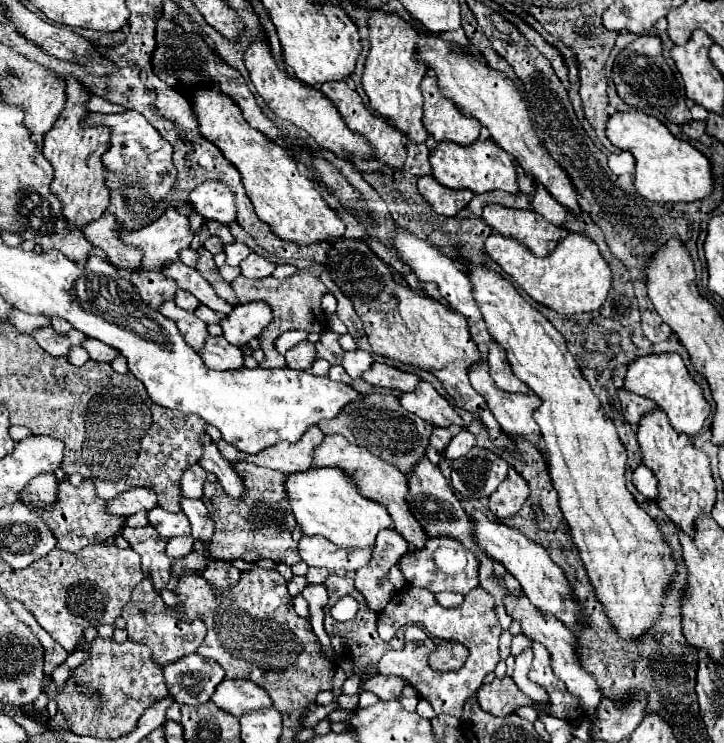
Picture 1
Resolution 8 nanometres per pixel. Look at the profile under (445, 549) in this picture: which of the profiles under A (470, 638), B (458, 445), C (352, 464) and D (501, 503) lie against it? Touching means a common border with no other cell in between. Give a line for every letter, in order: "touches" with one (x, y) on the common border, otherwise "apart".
A: touches (420, 587)
B: apart
C: touches (423, 545)
D: apart

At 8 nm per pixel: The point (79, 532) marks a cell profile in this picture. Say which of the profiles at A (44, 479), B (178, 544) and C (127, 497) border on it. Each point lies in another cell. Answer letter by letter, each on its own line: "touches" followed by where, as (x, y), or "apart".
A: touches (49, 505)
B: apart
C: touches (111, 514)

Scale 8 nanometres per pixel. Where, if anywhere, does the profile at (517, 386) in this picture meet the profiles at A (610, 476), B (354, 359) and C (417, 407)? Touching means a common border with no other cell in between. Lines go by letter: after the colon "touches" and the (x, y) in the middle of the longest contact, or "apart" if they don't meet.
A: touches (511, 367)
B: apart
C: apart

